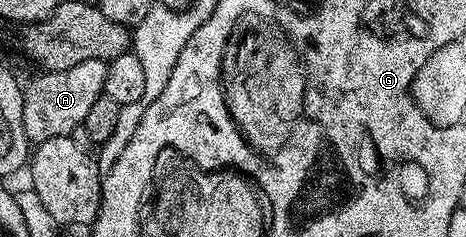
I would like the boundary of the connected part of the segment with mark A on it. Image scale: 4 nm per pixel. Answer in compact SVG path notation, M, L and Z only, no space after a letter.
M103 59L79 61L79 65L71 65L71 69L62 71L45 71L38 79L33 79L24 88L23 129L30 144L36 145L51 137L72 136L73 130L80 128L85 122L91 105L105 90L108 62Z

